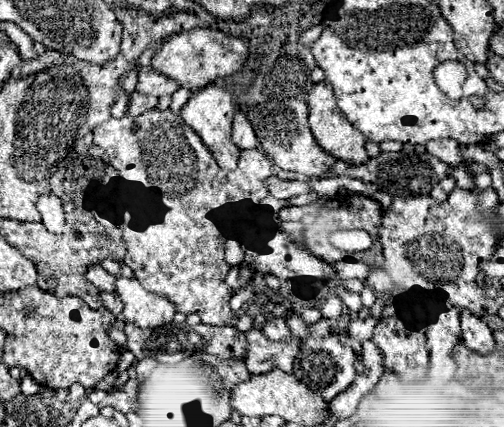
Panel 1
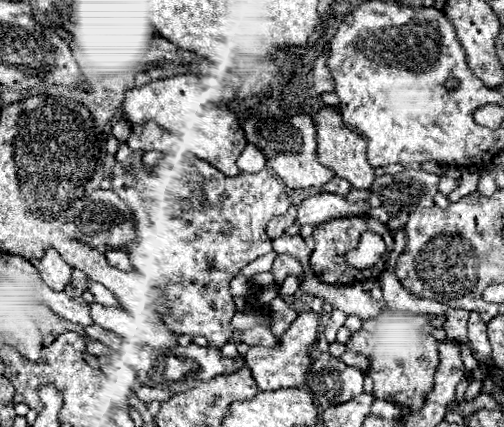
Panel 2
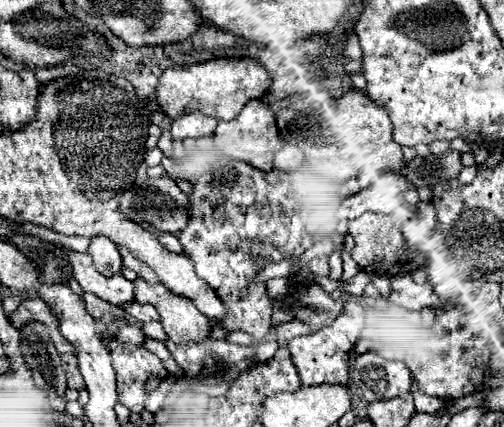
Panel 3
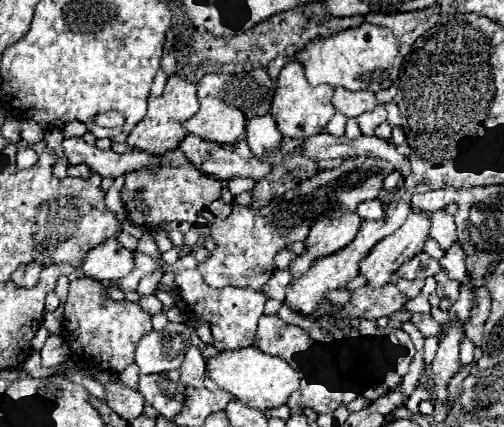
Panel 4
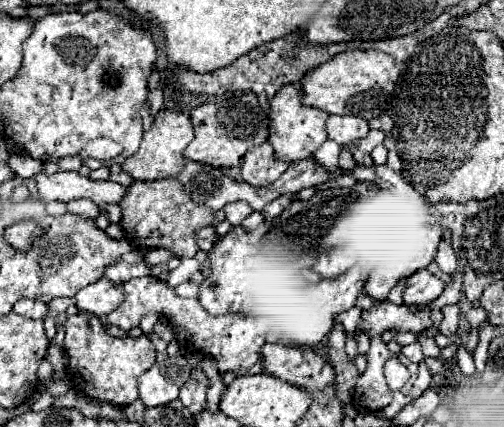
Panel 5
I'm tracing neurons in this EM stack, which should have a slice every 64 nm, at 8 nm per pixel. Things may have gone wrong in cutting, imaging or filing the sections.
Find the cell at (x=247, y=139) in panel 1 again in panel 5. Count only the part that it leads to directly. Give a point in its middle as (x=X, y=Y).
(x=259, y=167)

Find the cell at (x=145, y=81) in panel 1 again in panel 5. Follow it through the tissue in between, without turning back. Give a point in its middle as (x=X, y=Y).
(x=343, y=130)

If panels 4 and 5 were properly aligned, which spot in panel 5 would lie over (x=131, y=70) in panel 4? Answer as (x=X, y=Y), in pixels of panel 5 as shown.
(x=124, y=102)

